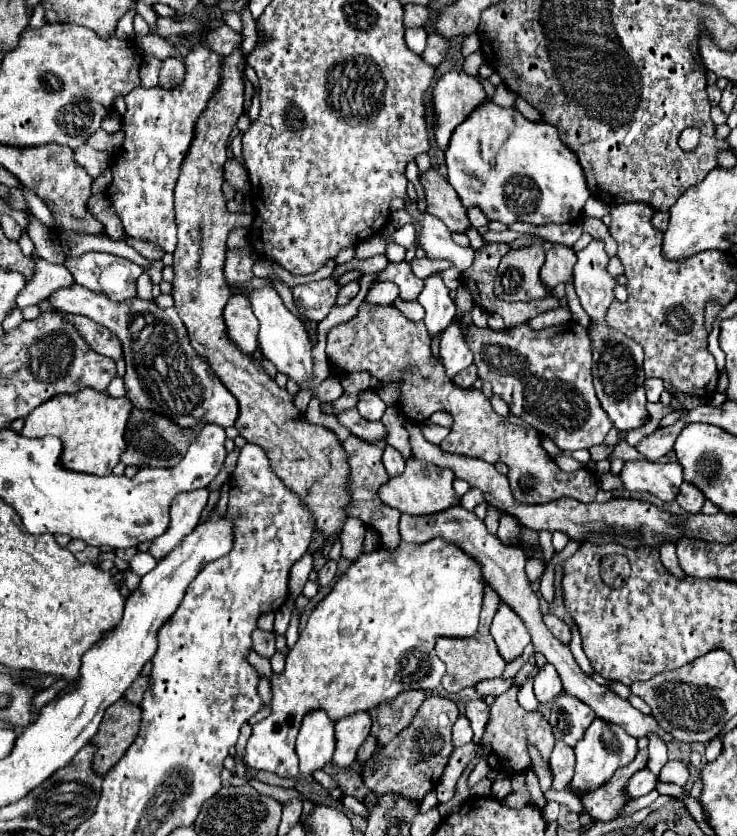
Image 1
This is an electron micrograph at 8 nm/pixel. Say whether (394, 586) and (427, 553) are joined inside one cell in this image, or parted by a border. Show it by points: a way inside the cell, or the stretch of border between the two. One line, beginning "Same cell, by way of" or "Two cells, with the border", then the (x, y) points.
Same cell, by way of (397, 579)

